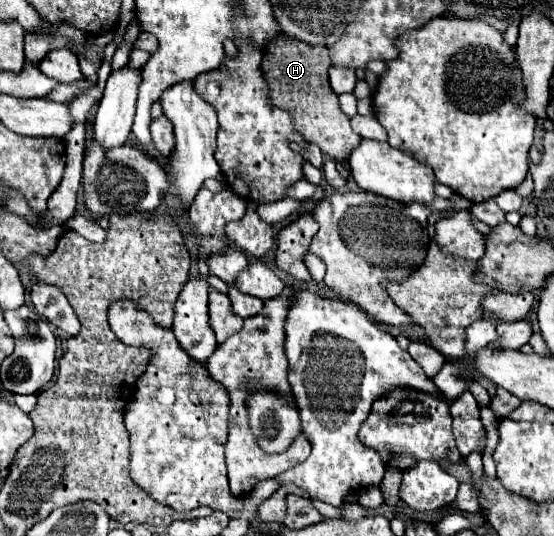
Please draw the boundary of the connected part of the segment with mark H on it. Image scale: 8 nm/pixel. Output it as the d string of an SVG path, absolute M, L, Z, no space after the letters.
M277 37L263 49L263 73L271 89L273 105L293 113L297 131L309 141L319 145L321 151L331 155L337 161L347 161L351 151L359 145L361 135L351 129L351 119L341 111L339 97L331 91L327 81L327 69L331 67L331 59L327 47L315 45L309 47L301 41L293 41L291 37Z

